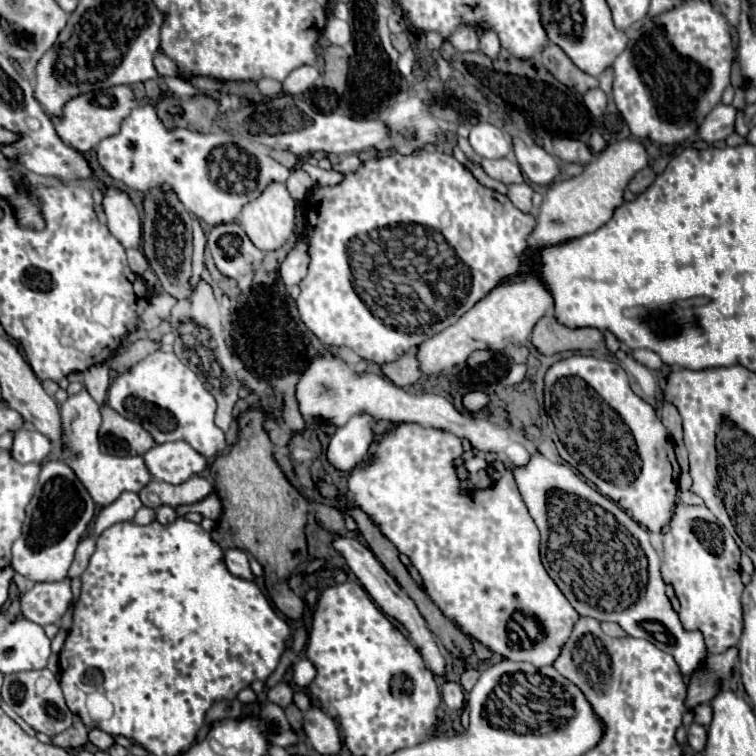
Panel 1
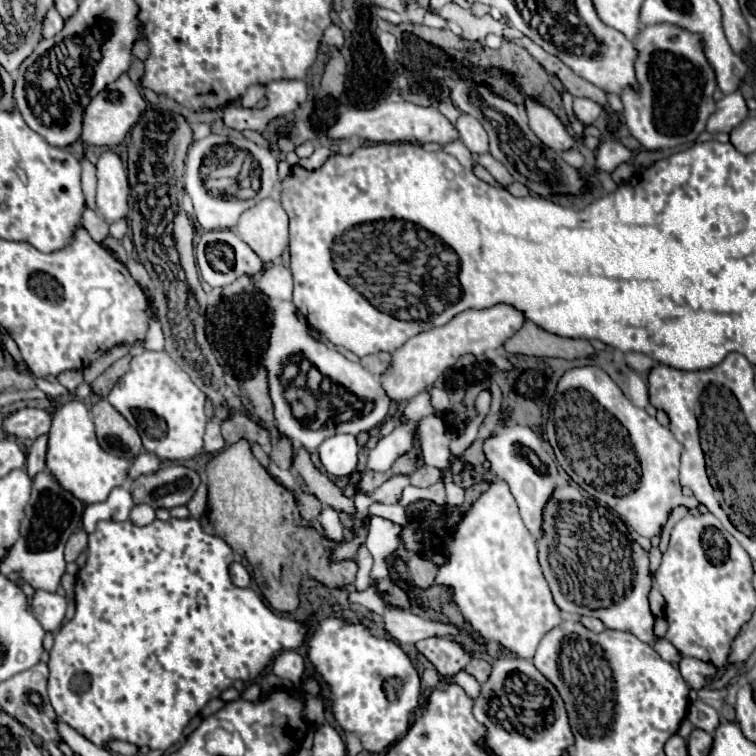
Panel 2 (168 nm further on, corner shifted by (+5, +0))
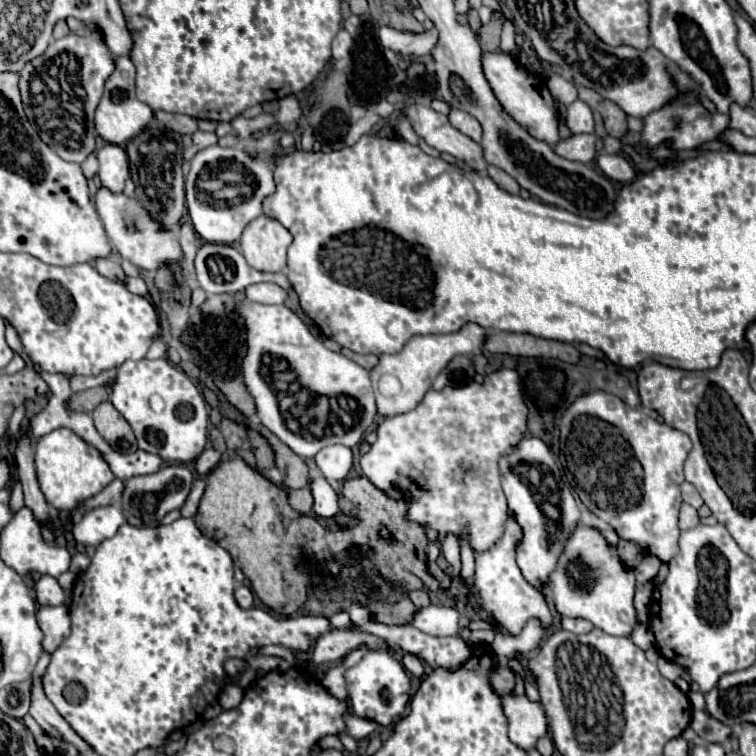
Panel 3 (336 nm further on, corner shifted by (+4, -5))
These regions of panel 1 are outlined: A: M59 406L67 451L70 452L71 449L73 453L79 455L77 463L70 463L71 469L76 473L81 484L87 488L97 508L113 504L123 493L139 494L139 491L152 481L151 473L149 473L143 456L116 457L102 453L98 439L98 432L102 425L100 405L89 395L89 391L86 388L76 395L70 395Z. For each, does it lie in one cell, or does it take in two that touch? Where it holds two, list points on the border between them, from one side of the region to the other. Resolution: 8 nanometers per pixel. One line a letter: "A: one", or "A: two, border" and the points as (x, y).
A: one

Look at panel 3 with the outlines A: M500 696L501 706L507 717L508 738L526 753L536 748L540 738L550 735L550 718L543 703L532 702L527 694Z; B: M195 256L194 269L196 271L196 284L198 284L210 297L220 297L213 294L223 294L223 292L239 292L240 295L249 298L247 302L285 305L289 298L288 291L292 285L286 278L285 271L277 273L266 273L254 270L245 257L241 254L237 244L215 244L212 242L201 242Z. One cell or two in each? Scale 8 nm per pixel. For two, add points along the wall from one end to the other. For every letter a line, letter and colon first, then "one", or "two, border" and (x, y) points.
A: one
B: two, border (287, 291), (274, 282), (260, 281), (249, 285), (243, 291), (243, 294)

